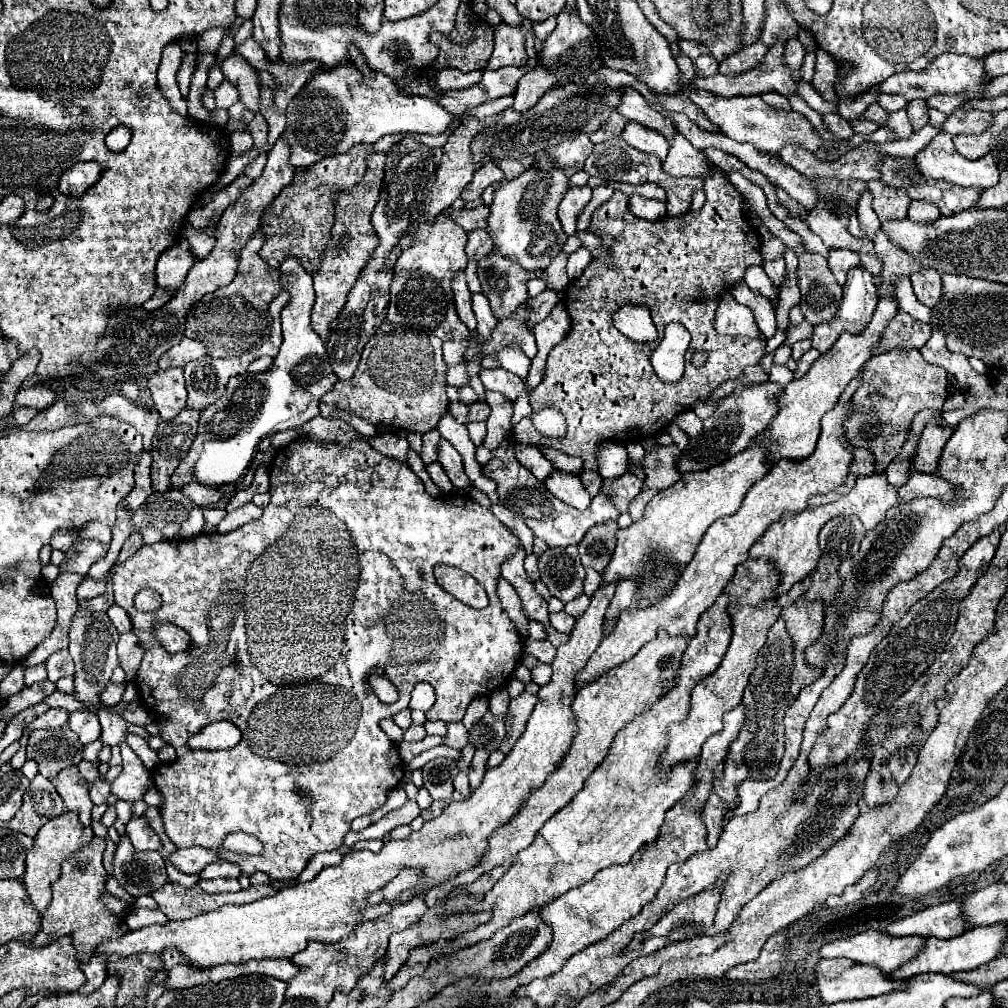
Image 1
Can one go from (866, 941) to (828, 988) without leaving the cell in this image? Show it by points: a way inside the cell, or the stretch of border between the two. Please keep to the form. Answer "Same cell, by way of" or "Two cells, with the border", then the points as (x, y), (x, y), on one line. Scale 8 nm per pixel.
Two cells, with the border (820, 959), (848, 958), (853, 960), (853, 962), (857, 962), (857, 964), (868, 964), (877, 967), (881, 972), (888, 975)

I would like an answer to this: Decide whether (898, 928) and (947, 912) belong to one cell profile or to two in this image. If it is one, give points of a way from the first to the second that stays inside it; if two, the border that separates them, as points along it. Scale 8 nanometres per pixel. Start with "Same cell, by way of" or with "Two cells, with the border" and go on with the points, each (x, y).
Same cell, by way of (922, 923)

